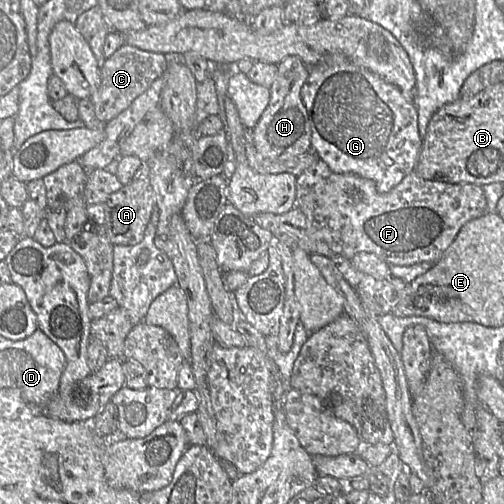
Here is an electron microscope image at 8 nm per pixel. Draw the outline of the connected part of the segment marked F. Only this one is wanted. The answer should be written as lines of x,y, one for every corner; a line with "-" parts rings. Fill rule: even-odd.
319,159
297,176
295,205
334,254
351,259
357,253
369,252
389,265
402,266
437,262
467,222
489,212
480,185
426,180
414,170
390,191
380,193
373,181
354,174
334,173

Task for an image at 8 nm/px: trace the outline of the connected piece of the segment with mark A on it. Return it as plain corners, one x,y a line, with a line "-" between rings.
138,179
104,202
105,230
113,245
134,246
140,243
156,208
156,197
149,179

